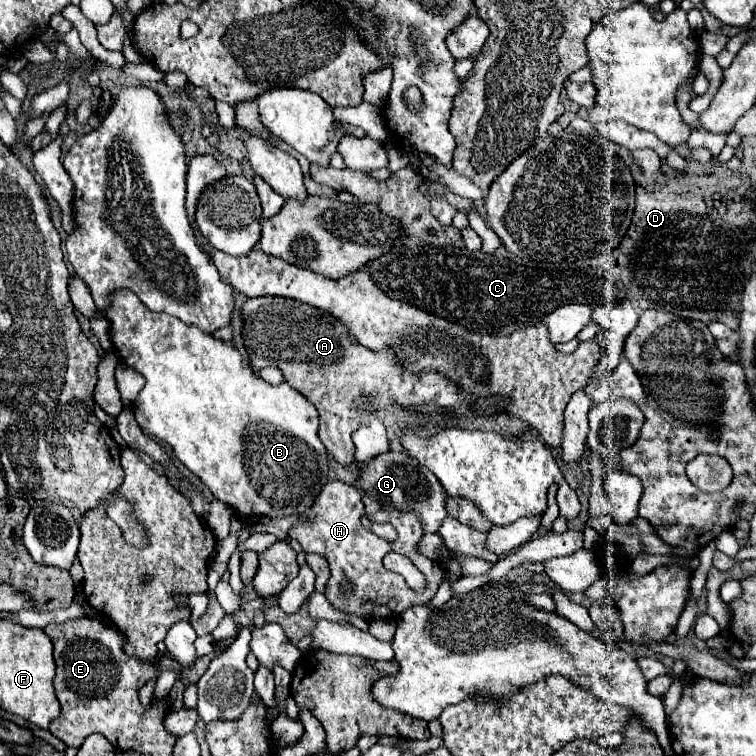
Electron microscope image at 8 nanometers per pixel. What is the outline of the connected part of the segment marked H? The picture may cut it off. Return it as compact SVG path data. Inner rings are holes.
M331 480L323 486L323 490L315 498L313 506L309 510L305 510L303 514L299 514L301 522L297 522L295 526L289 528L289 538L299 540L303 550L315 552L315 554L321 554L327 558L327 562L331 566L327 598L331 600L331 604L345 612L357 614L365 620L393 618L393 616L397 618L409 606L427 604L435 596L439 582L443 580L443 572L437 562L433 562L417 552L417 542L423 536L417 516L413 516L413 512L399 512L399 510L379 510L373 516L369 516L371 522L379 522L379 524L389 522L395 526L397 540L387 542L363 526L363 522L361 522L363 514L365 514L365 510L363 510L363 502L361 502L361 492L357 492L357 488L353 488L351 484ZM389 552L405 554L423 572L423 576L427 580L423 592L415 592L413 588L407 586L403 576L389 572L383 566L383 556ZM345 580L351 584L351 590L347 590L347 592L343 590Z

